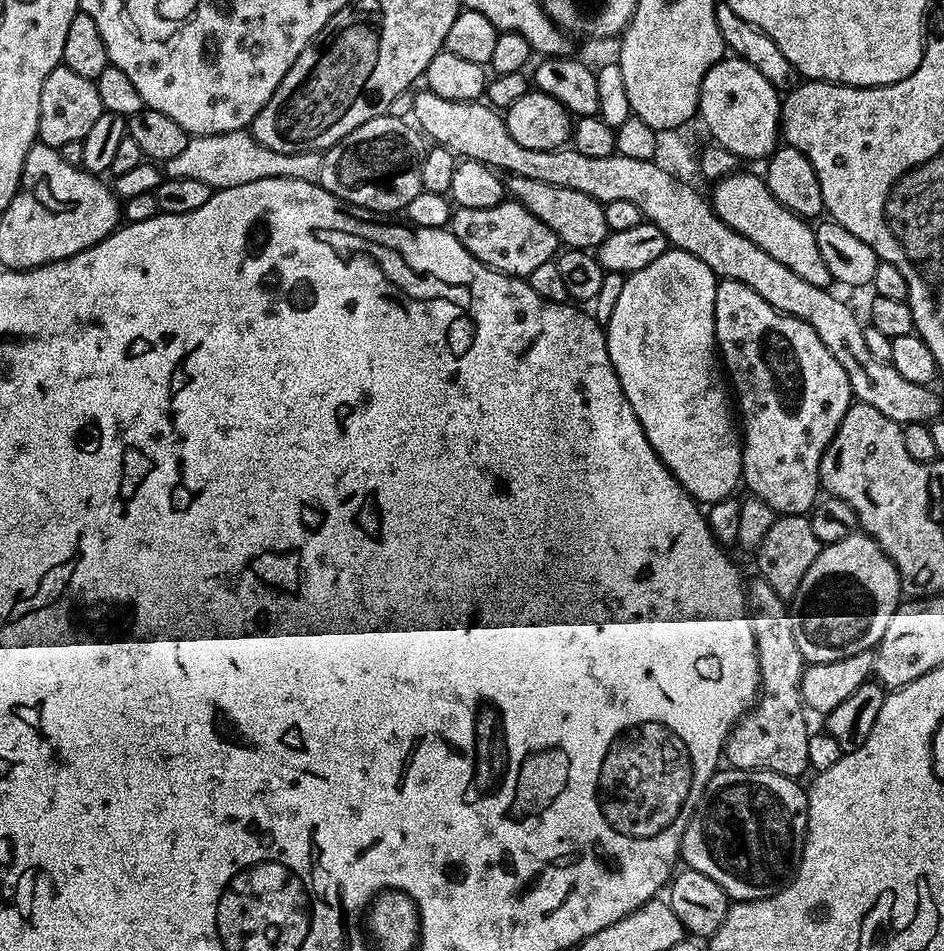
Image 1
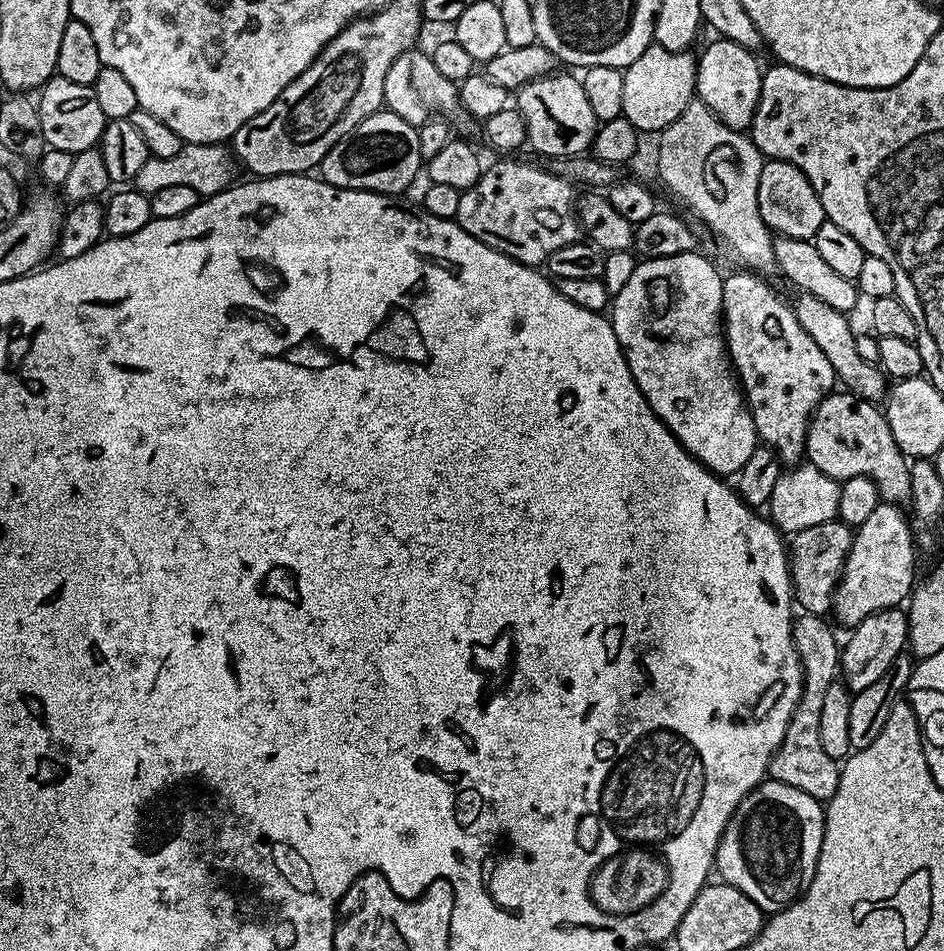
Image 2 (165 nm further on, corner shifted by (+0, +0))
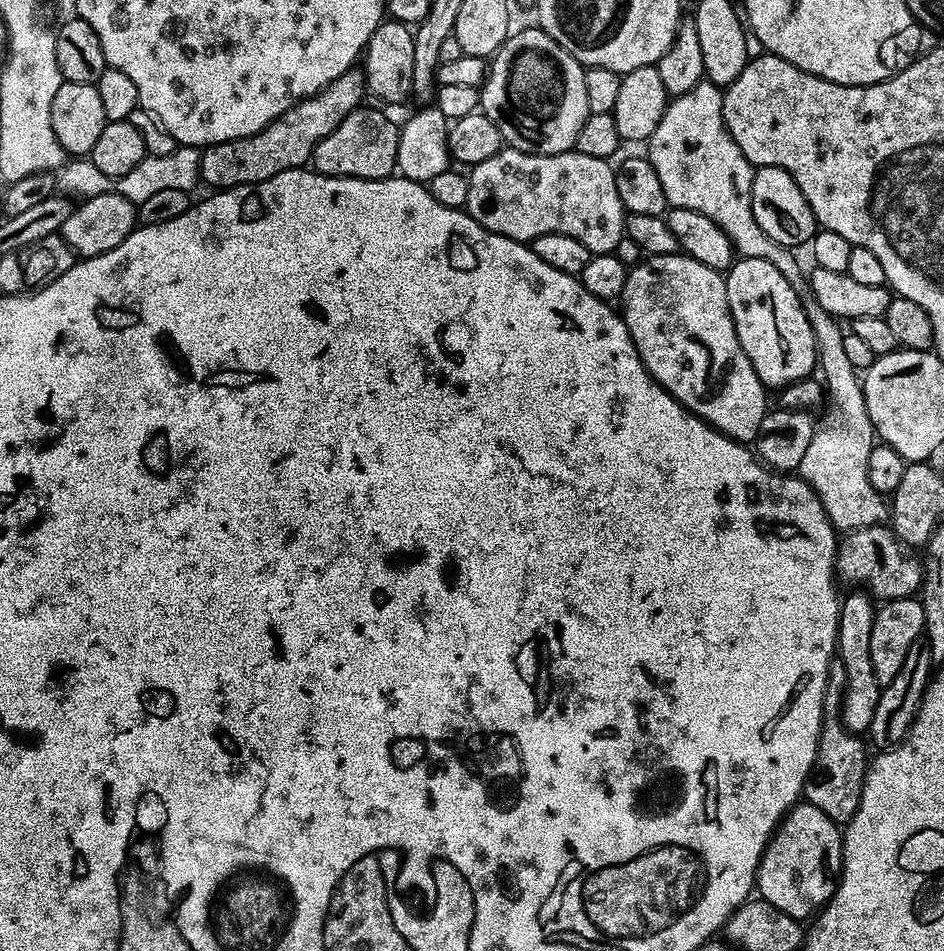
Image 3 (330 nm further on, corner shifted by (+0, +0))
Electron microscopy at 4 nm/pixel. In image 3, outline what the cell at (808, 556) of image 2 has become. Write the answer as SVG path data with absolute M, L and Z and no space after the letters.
M875 524L869 528L857 528L849 531L848 536L839 541L836 549L836 574L841 585L863 586L877 601L901 600L907 596L915 597L924 581L924 566L921 557L908 545L903 544L892 531L891 527L884 524Z

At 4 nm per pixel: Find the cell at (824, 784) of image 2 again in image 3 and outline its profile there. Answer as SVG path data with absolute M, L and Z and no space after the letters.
M838 658L828 661L828 681L824 690L824 721L820 727L820 745L816 751L816 767L804 784L803 799L809 804L818 806L831 820L844 826L856 813L860 801L860 792L864 788L864 773L866 771L866 756L860 745L861 737L845 728L840 721L839 703L844 699L846 674L842 662Z

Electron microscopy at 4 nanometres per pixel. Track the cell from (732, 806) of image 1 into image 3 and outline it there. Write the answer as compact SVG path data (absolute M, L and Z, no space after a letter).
M793 803L772 833L756 871L755 887L759 899L770 902L770 906L778 906L778 910L790 914L790 918L807 921L808 915L811 917L823 908L835 894L843 858L841 825L818 810L818 806Z

